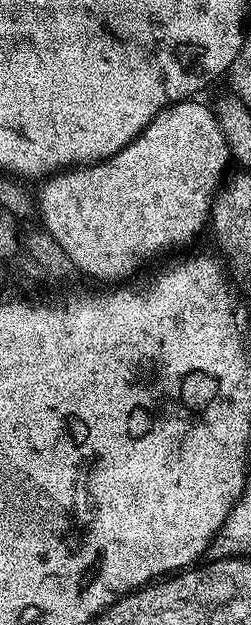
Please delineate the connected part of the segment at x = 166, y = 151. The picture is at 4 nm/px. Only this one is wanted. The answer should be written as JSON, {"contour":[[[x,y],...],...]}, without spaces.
{"contour":[[[192,98],[189,100],[182,100],[180,104],[171,104],[165,109],[164,112],[159,112],[154,116],[154,118],[152,118],[152,120],[149,122],[149,126],[145,126],[145,130],[140,134],[140,136],[138,136],[136,140],[134,140],[133,142],[129,142],[129,146],[125,146],[117,154],[113,154],[112,156],[110,156],[108,160],[100,160],[94,164],[84,164],[82,166],[76,166],[74,168],[66,169],[62,172],[56,172],[46,177],[46,179],[44,179],[42,183],[38,185],[38,187],[40,186],[40,188],[39,192],[37,191],[37,216],[40,221],[41,219],[43,219],[43,221],[41,221],[41,227],[49,234],[51,234],[54,241],[57,242],[57,244],[60,245],[63,250],[65,250],[65,253],[67,253],[69,258],[72,259],[73,263],[75,263],[76,267],[78,268],[78,271],[82,273],[83,276],[84,274],[87,276],[92,276],[92,278],[95,280],[119,280],[115,282],[126,281],[123,279],[125,279],[126,276],[133,275],[134,272],[137,271],[138,268],[146,262],[146,260],[151,260],[154,258],[154,256],[159,256],[162,254],[162,252],[169,251],[170,248],[183,248],[186,246],[186,244],[193,243],[194,240],[202,234],[203,228],[205,232],[205,225],[208,223],[211,214],[211,201],[214,200],[217,189],[224,183],[225,173],[228,171],[228,169],[226,170],[227,163],[230,165],[232,163],[233,157],[231,155],[231,151],[229,150],[229,146],[225,142],[225,134],[221,134],[221,126],[217,122],[214,111],[212,111],[212,109],[208,107],[208,105],[206,108],[205,105],[198,104],[199,102],[200,101],[198,99]]]}

